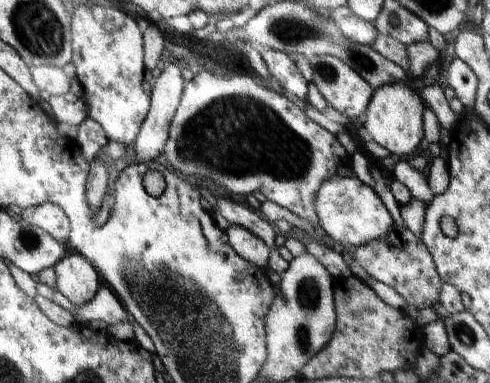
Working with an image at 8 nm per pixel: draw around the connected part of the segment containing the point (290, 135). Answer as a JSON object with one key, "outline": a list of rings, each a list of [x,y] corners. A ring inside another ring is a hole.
{"outline":[[[202,71],[185,83],[163,153],[173,172],[179,171],[192,177],[192,180],[197,179],[203,187],[221,186],[231,196],[261,193],[266,200],[288,209],[316,229],[320,227],[316,215],[316,193],[320,185],[336,175],[338,163],[344,166],[352,163],[351,155],[339,144],[336,136],[309,119],[275,88],[270,89],[268,85],[262,87],[248,75],[227,73],[220,77],[210,71]]]}

